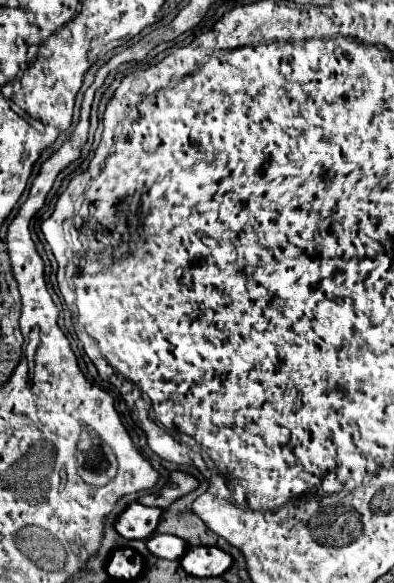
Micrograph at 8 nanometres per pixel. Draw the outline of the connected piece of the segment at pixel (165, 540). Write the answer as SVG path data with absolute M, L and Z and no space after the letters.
M154 534L146 540L146 548L152 556L156 558L166 558L166 560L178 560L182 558L182 554L186 552L188 544L178 538L178 536L170 536L170 534Z

